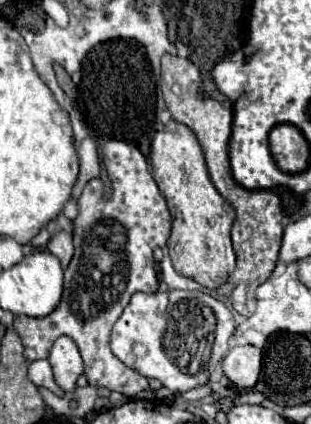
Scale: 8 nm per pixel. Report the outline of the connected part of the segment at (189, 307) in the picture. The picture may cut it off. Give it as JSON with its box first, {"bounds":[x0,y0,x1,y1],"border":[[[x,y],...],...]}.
{"bounds":[111,289,229,391],"border":[[[169,289],[165,293],[135,293],[125,307],[123,315],[119,321],[113,325],[111,333],[111,351],[117,359],[121,359],[127,367],[135,369],[137,373],[149,377],[149,379],[159,379],[163,387],[171,391],[189,391],[193,387],[199,387],[207,383],[209,375],[217,367],[221,359],[225,359],[229,349],[213,351],[215,345],[215,329],[217,329],[217,317],[209,305],[205,305],[199,299],[197,291],[177,291]]]}

